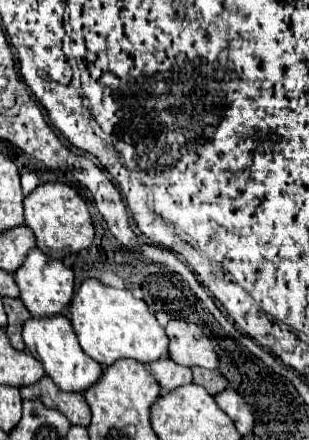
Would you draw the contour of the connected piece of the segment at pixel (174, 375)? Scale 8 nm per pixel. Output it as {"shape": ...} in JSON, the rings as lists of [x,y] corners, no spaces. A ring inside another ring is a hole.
{"shape":[[[160,359],[150,363],[150,373],[162,387],[162,393],[170,393],[176,387],[192,383],[192,369],[174,363],[172,359]]]}

